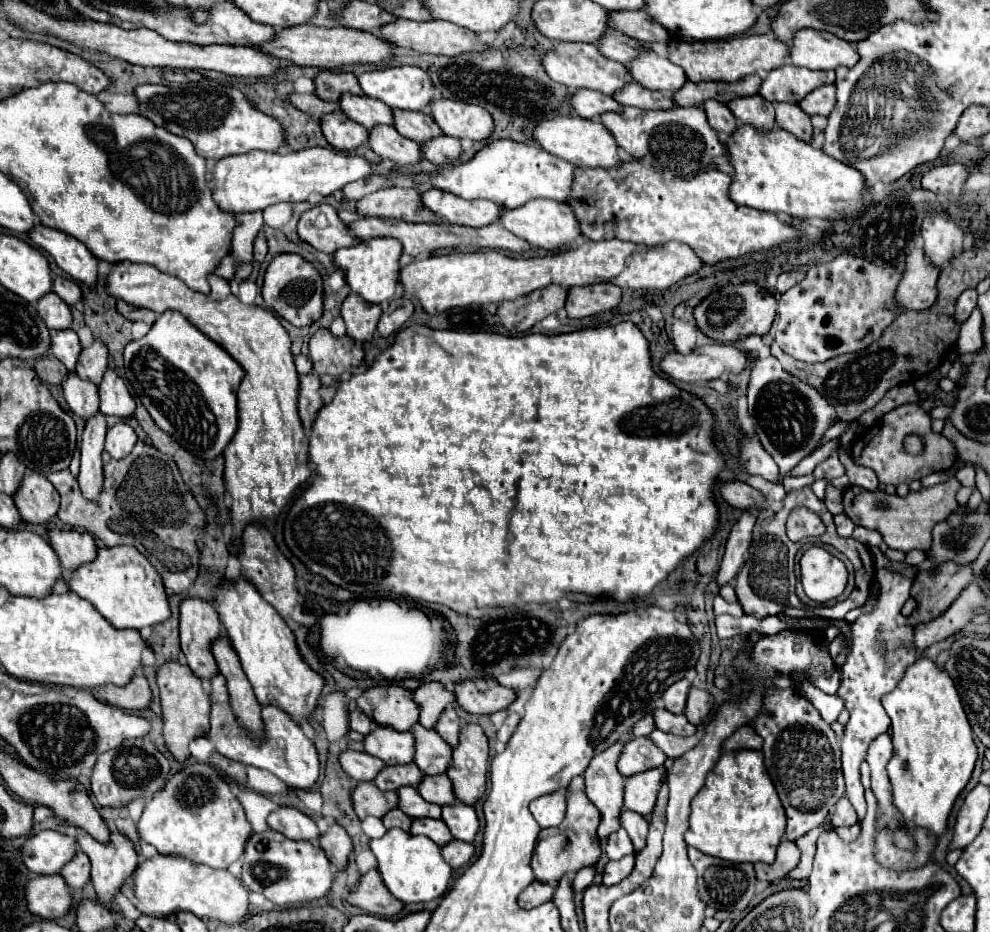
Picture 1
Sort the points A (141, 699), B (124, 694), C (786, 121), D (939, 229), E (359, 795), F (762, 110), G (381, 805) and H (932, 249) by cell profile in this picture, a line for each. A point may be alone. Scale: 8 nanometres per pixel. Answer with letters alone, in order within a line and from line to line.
A B
C
D H
E G
F

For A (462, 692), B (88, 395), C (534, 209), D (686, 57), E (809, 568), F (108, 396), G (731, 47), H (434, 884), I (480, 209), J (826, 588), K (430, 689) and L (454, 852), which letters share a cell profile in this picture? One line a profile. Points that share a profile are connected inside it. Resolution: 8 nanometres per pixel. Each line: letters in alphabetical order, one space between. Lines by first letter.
A
B
C
D G
E J
F
H
I
K
L

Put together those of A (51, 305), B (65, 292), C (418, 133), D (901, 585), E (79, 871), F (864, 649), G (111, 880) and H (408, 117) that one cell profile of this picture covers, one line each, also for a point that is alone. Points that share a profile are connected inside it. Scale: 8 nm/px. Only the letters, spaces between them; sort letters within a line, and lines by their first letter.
A
B
C H
D F
E
G

